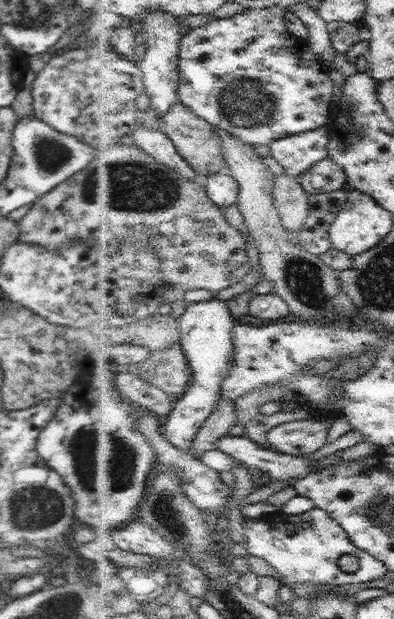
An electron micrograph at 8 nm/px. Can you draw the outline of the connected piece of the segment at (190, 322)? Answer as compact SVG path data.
M212 298L210 301L196 302L187 306L186 312L179 319L181 330L181 342L184 344L189 360L195 369L195 379L188 391L177 399L176 407L164 420L163 431L167 439L180 449L189 451L199 436L201 428L206 425L209 417L217 410L221 395L224 392L224 384L231 374L233 365L236 365L236 341L235 330L239 324L237 317L231 312L229 302Z

